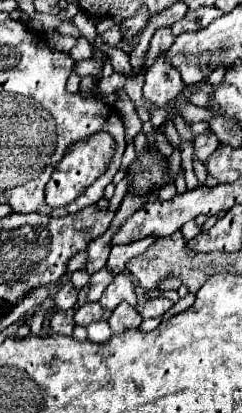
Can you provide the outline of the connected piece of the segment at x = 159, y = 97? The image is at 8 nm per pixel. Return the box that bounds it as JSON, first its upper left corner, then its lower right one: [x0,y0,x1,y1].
[144,55,182,107]

